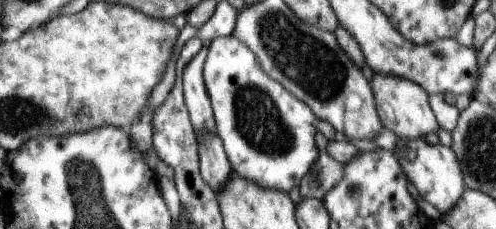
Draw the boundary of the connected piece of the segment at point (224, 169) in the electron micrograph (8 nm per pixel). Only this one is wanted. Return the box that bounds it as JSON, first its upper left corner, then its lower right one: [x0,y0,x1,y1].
[196,133,231,193]

